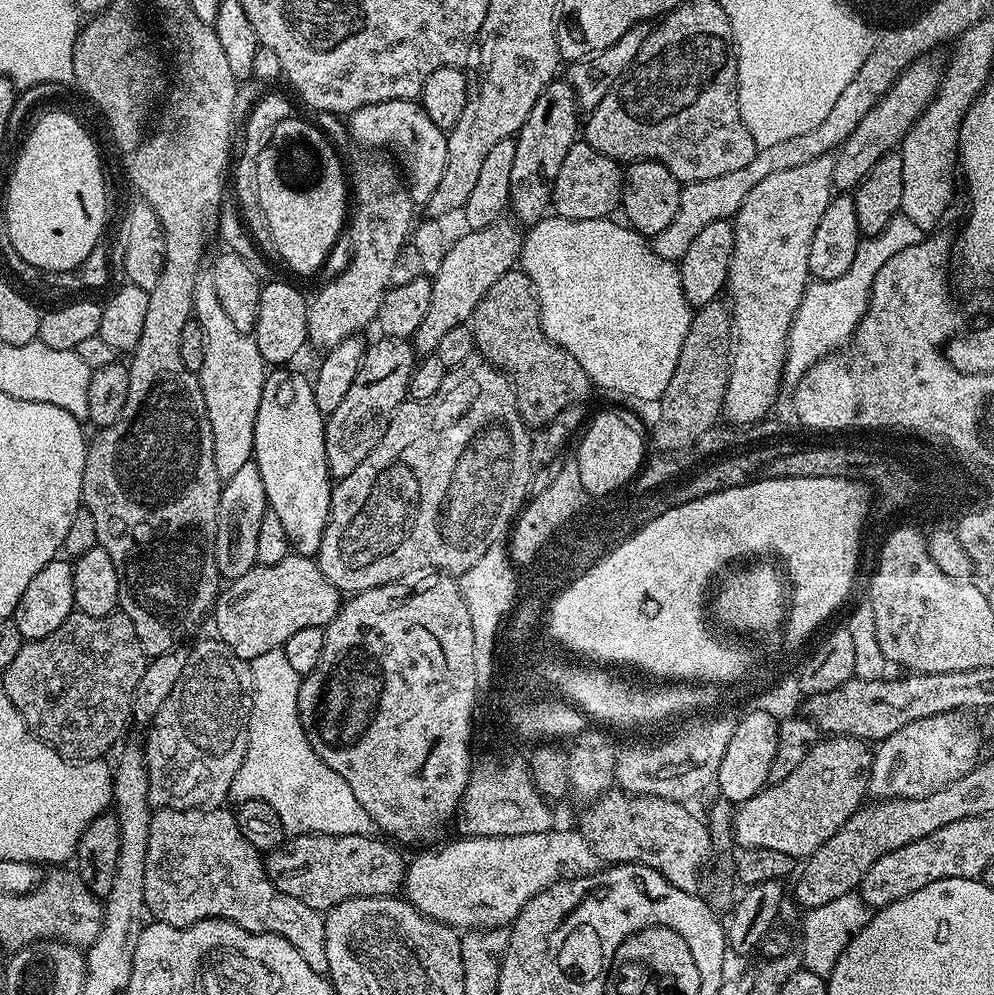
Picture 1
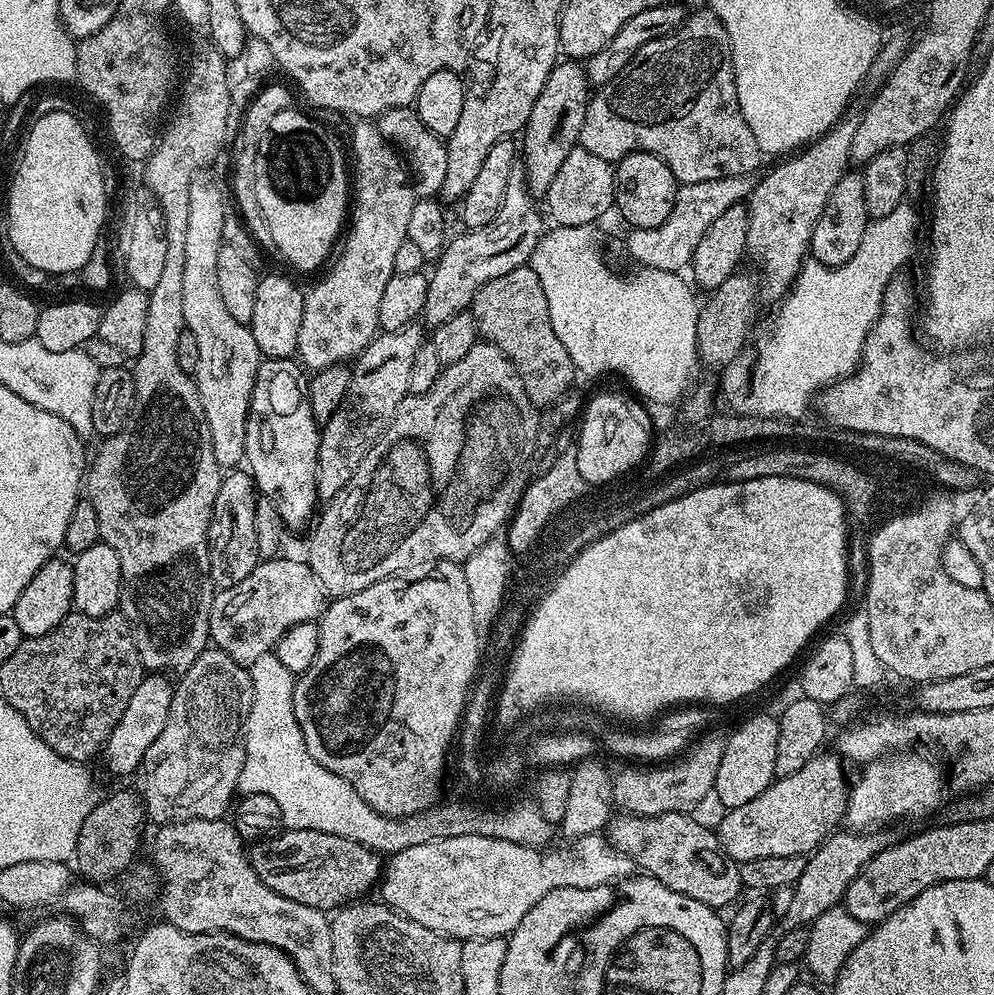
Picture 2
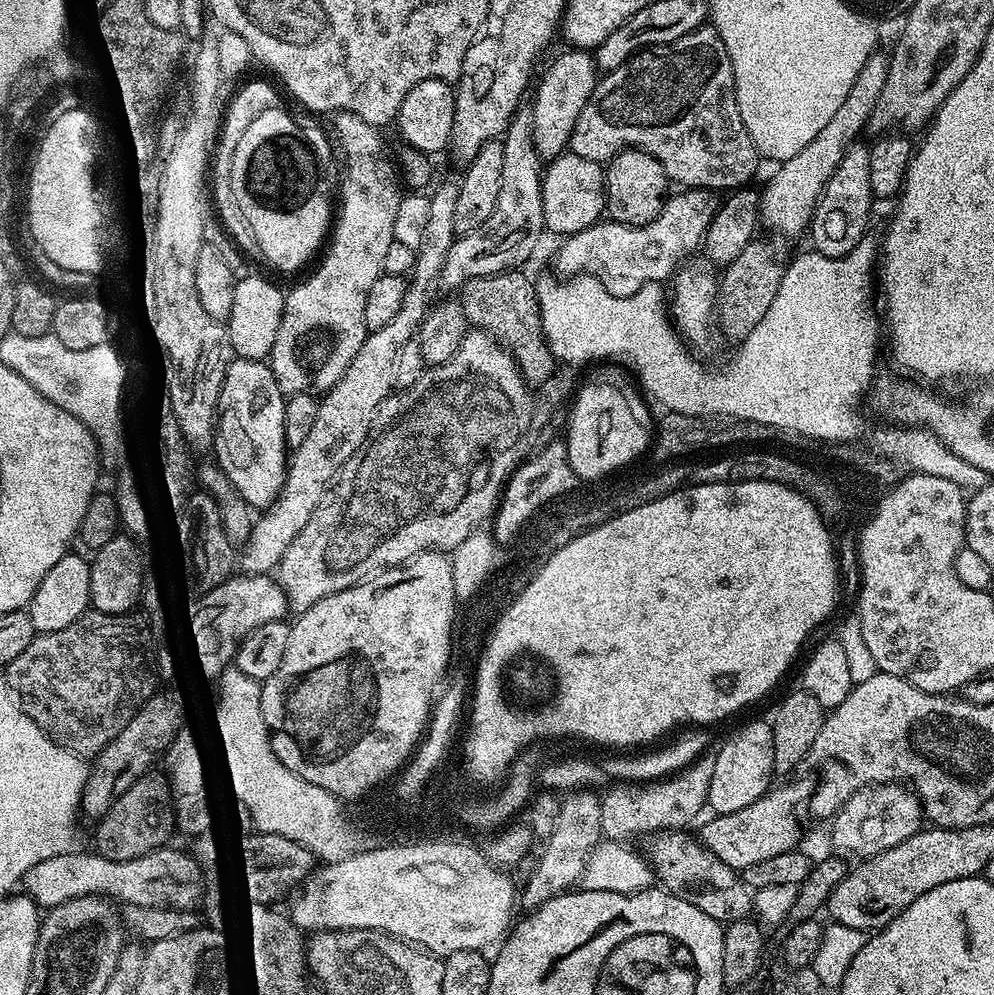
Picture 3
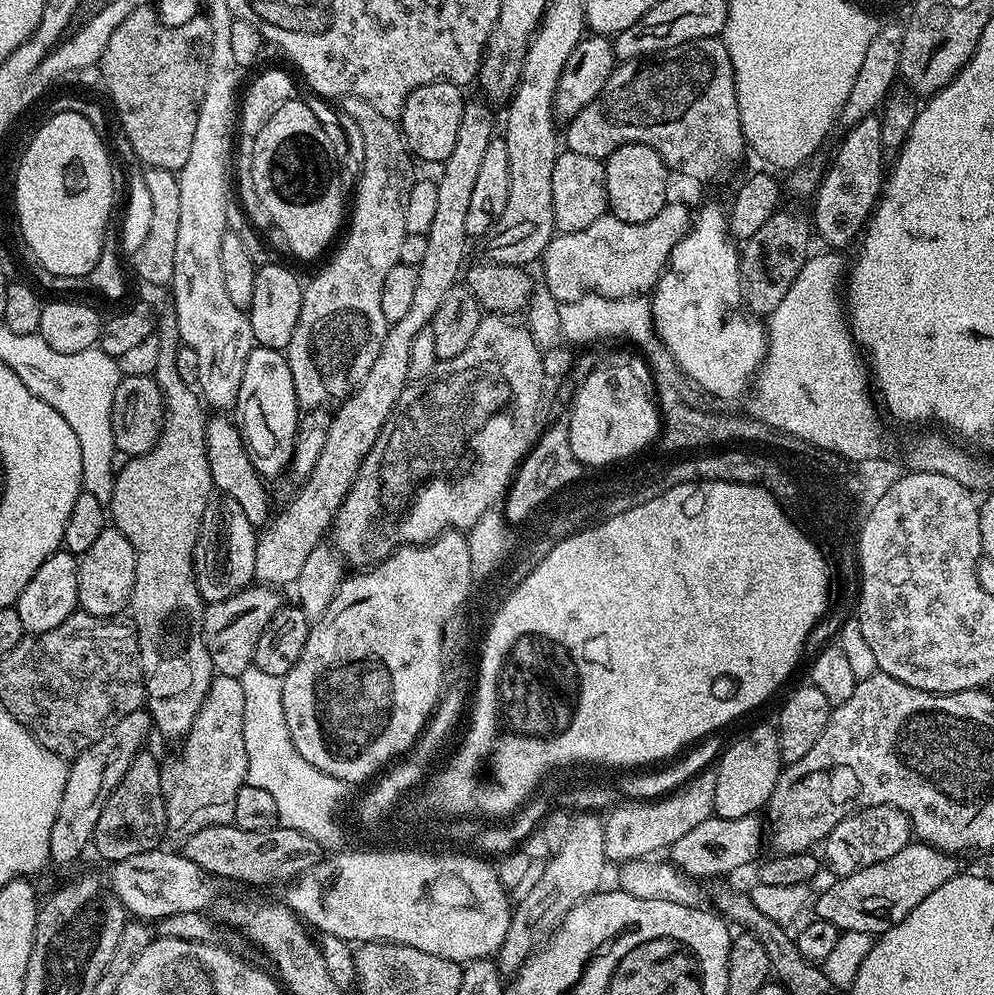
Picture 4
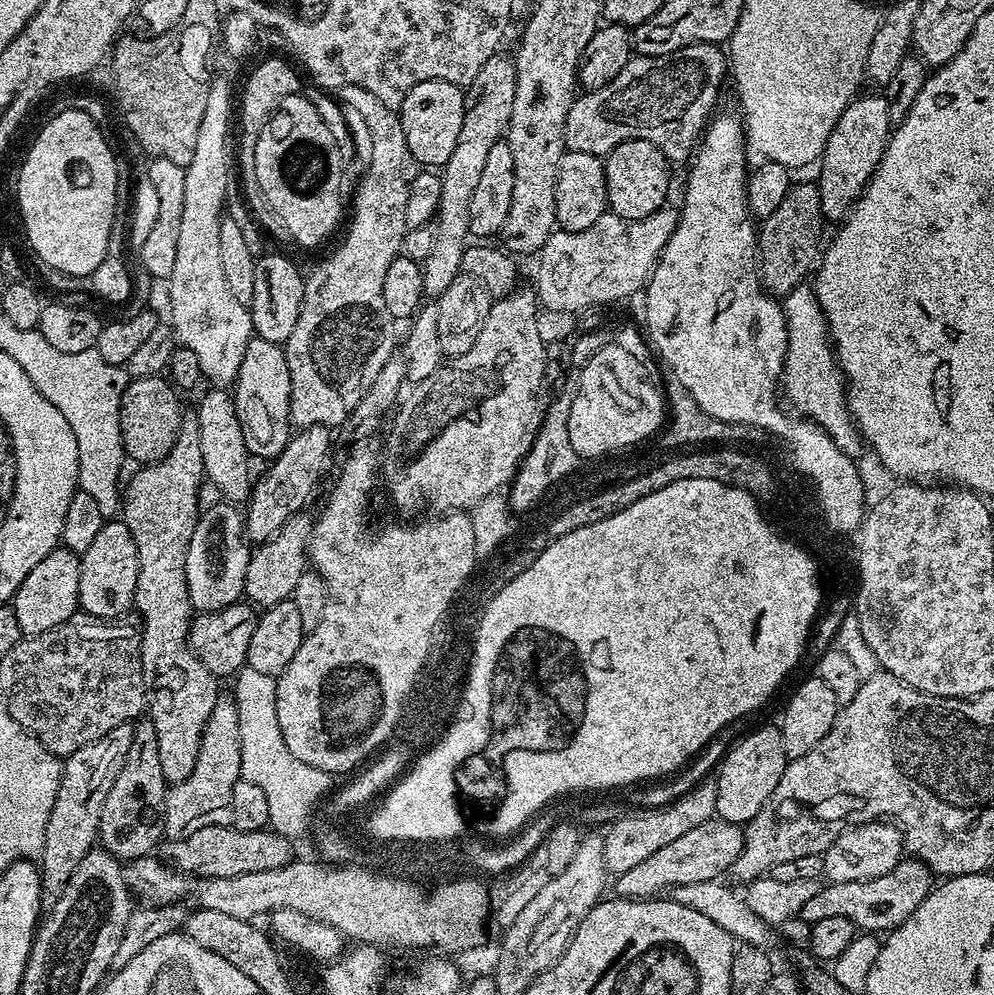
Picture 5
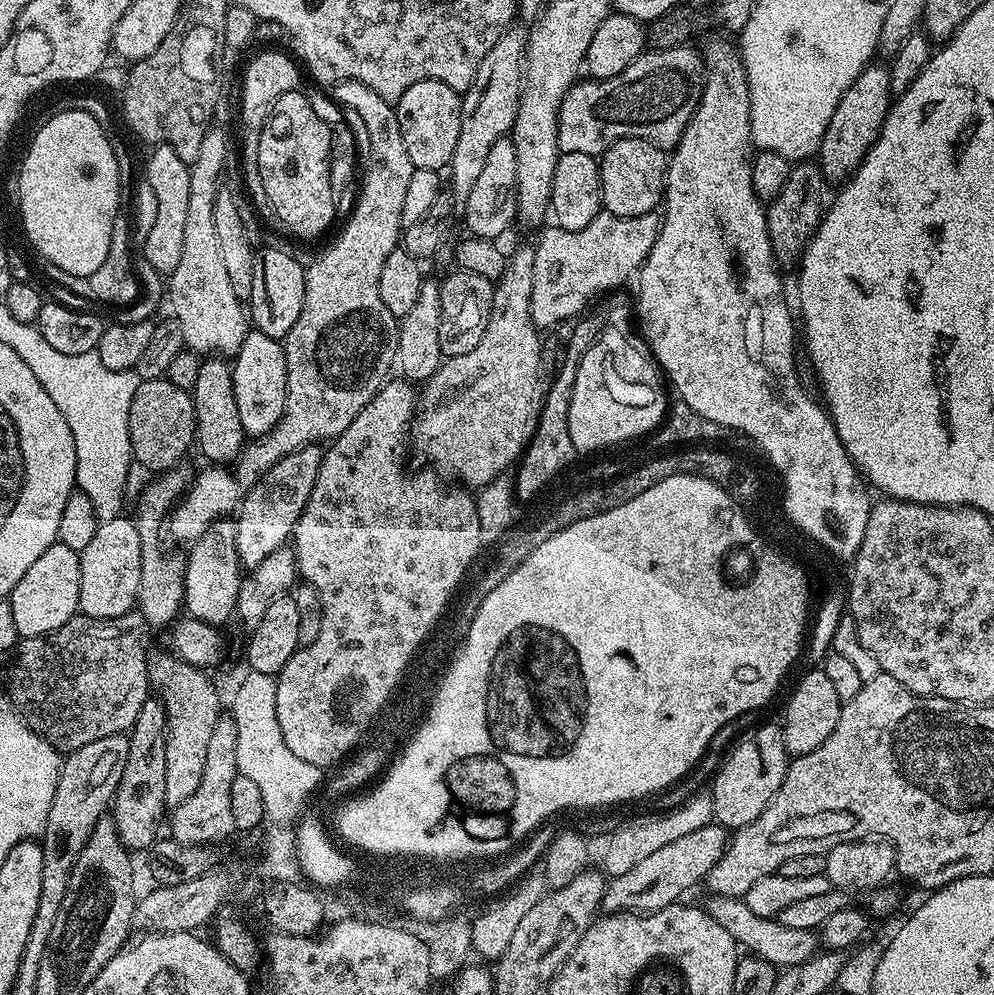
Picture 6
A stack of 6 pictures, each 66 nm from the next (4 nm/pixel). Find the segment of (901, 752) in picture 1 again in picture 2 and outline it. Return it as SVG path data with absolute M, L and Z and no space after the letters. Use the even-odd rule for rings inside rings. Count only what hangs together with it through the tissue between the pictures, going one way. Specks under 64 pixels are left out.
M908 750L903 754L889 754L881 756L879 760L872 760L865 765L861 772L860 781L851 785L848 793L848 810L846 824L849 829L858 832L879 829L880 824L892 824L895 820L904 820L907 816L924 816L932 812L940 804L940 791L946 788L946 780L940 777L940 768L932 760L919 756L919 751Z

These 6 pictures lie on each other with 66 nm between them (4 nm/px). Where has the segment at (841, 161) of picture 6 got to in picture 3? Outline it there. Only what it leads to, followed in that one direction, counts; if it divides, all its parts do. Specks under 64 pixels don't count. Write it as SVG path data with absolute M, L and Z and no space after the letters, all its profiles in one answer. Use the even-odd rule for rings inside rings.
M856 142L846 150L842 162L838 162L838 170L834 170L826 190L820 196L810 225L811 247L830 258L842 258L846 254L850 254L850 250L854 250L854 246L858 246L858 242L862 242L862 238L869 235L868 219L872 216L872 203L874 203L874 197L870 190L870 154L865 145L862 146L860 142Z

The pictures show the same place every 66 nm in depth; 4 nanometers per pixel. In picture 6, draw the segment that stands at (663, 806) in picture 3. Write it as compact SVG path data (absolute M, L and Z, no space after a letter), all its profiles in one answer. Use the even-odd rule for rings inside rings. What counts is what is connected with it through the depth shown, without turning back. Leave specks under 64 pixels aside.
M699 790L693 793L688 800L684 800L672 811L657 811L654 816L636 816L633 820L625 819L620 828L607 837L608 845L604 848L603 871L609 877L621 876L630 871L638 862L643 862L650 854L655 854L661 846L675 842L685 834L694 830L702 830L702 826L713 823L714 798L711 791Z

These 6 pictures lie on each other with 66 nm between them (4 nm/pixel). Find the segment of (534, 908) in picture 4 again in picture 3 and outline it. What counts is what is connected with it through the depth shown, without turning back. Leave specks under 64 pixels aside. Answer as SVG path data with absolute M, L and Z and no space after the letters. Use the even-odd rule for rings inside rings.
M576 790L567 797L568 801L563 801L559 819L551 829L552 841L548 844L548 853L541 858L536 868L536 877L532 880L532 892L538 901L548 901L552 896L575 889L583 881L592 852L604 836L604 802L596 794L592 790Z

